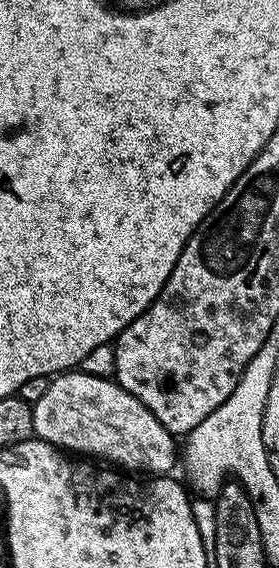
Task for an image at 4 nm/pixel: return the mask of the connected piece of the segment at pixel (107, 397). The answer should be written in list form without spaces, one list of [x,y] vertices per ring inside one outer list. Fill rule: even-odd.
[[[67,370],[59,373],[51,379],[47,393],[37,400],[32,410],[35,437],[48,441],[63,451],[92,454],[98,456],[99,458],[94,458],[99,461],[109,462],[122,470],[143,468],[146,471],[143,473],[146,474],[170,474],[175,471],[173,468],[174,466],[176,468],[179,463],[180,448],[174,433],[168,431],[158,421],[156,414],[152,414],[152,410],[148,410],[144,402],[128,394],[128,390],[121,388],[117,380],[113,378],[90,375],[81,370]]]

